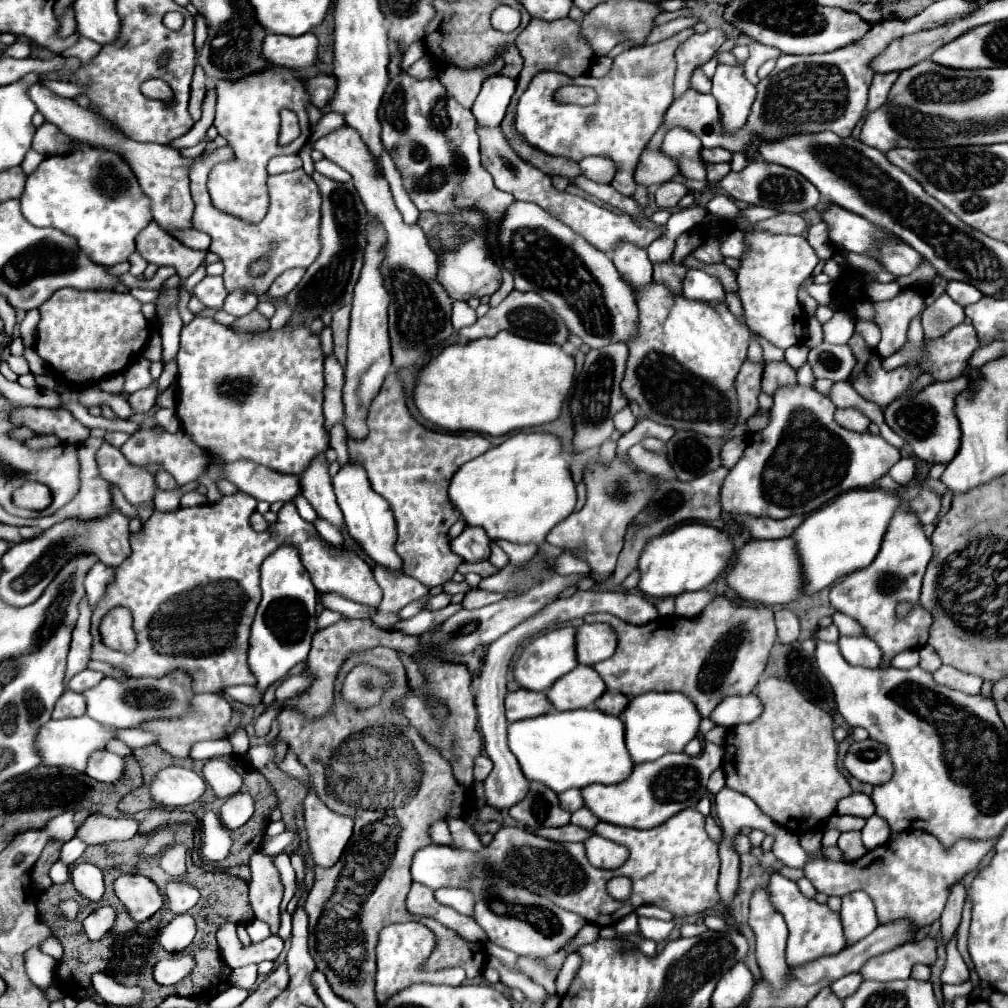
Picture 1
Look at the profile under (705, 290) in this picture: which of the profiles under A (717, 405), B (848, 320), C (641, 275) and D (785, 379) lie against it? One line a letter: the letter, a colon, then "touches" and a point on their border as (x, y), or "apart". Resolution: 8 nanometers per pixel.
A: touches (701, 301)
B: apart
C: apart
D: apart

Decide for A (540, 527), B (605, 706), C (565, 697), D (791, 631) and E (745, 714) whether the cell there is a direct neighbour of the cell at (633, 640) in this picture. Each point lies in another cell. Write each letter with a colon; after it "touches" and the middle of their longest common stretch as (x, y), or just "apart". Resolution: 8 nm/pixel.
A: apart
B: touches (618, 692)
C: touches (600, 677)
D: touches (775, 624)
E: touches (726, 697)

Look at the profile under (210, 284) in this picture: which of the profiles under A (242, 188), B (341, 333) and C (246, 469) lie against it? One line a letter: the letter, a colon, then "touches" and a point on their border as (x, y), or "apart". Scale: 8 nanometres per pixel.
A: apart
B: apart
C: apart

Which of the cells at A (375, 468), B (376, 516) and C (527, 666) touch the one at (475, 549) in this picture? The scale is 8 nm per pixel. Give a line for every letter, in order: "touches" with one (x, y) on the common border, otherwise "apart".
A: touches (455, 553)
B: apart
C: apart

